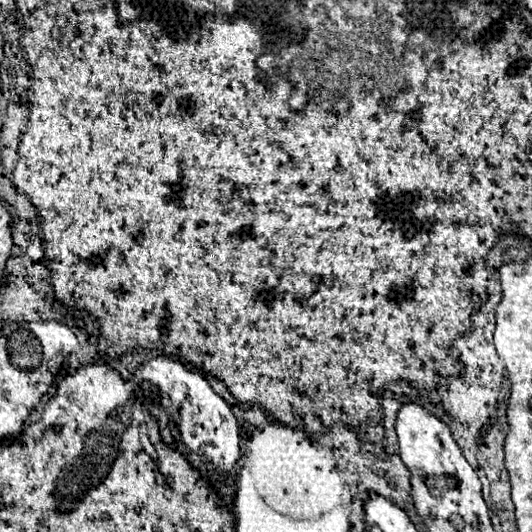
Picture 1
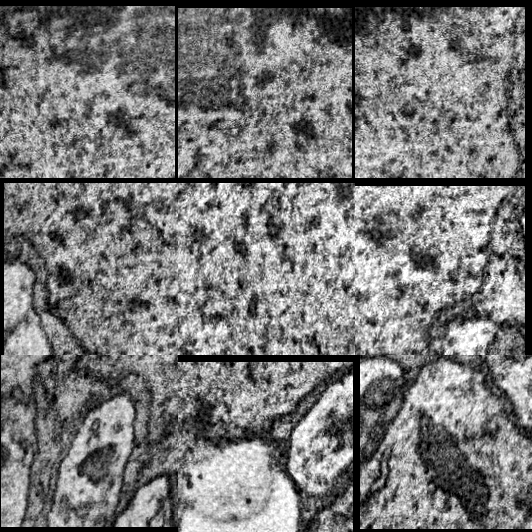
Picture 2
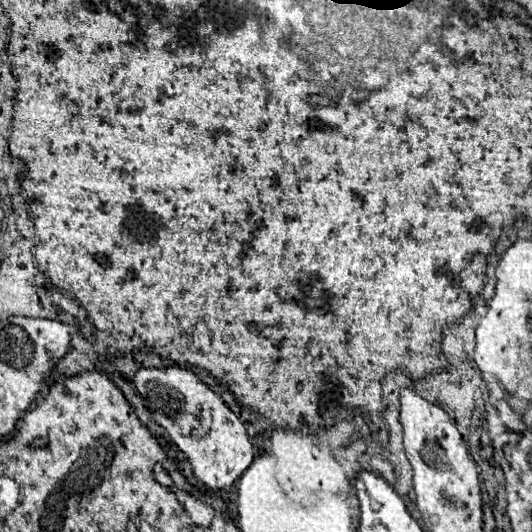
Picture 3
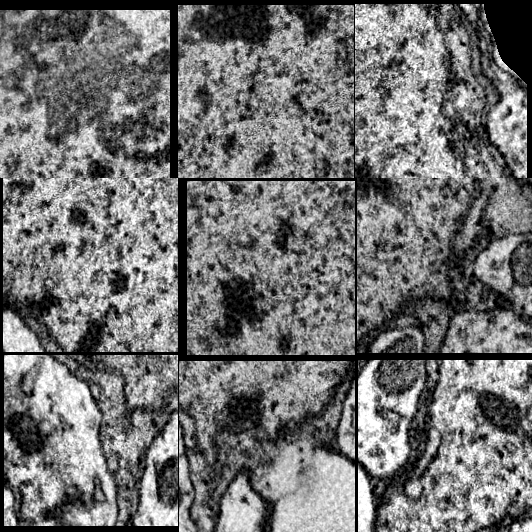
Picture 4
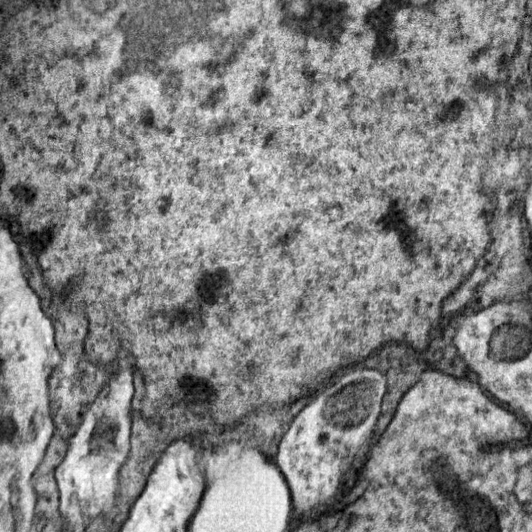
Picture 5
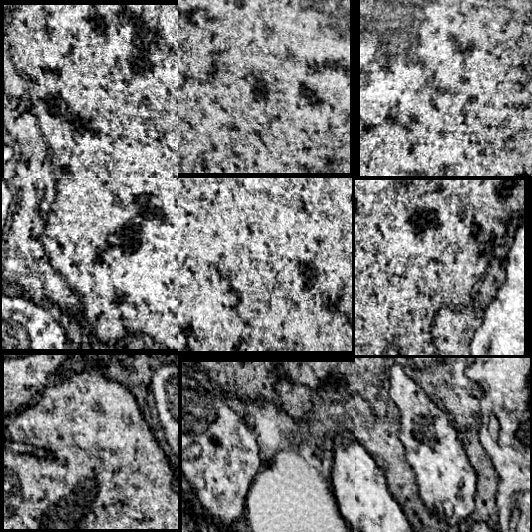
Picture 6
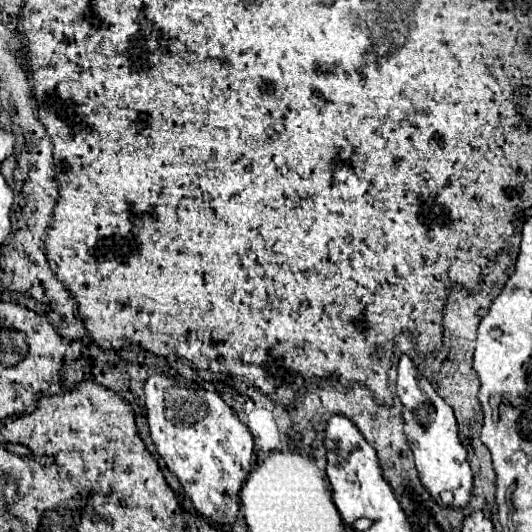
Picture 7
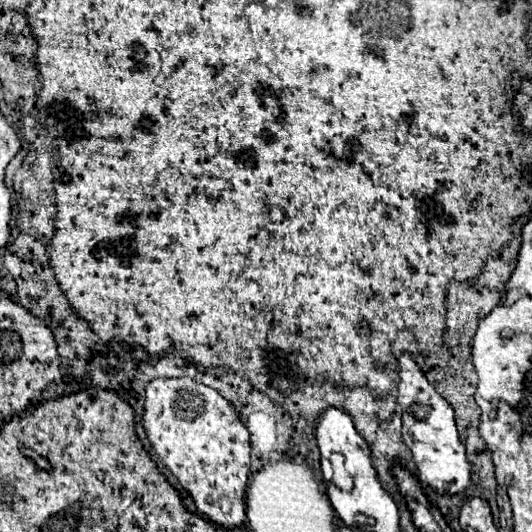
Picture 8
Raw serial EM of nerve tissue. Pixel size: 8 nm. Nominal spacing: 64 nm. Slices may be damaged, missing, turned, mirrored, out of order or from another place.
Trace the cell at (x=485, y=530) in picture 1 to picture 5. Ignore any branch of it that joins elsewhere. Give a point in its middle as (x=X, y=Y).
(x=87, y=475)

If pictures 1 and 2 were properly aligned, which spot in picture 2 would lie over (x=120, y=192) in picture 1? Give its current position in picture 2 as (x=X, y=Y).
(x=401, y=193)

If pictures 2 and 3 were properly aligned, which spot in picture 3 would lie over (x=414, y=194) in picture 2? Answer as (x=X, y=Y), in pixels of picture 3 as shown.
(x=109, y=187)

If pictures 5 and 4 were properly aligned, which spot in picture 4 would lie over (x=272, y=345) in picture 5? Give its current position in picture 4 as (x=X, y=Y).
(x=307, y=337)

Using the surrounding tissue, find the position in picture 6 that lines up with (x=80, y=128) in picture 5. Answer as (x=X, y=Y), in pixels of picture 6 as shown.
(x=463, y=118)

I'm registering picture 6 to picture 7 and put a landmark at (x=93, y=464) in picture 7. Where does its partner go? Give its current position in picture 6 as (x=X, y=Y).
(x=97, y=462)

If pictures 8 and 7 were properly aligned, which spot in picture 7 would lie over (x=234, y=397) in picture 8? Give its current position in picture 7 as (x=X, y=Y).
(x=234, y=396)

